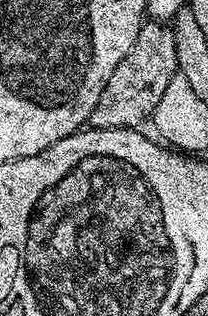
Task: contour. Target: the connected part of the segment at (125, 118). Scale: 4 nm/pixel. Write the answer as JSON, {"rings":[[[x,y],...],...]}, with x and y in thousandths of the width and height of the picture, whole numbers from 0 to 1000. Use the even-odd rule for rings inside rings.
{"rings":[[[779,63],[688,66],[654,139],[635,139],[615,177],[558,203],[558,228],[519,241],[519,266],[500,266],[500,291],[481,291],[462,342],[442,342],[428,396],[457,411],[639,411],[678,402],[678,386],[716,389],[750,329],[769,329],[769,304],[788,304],[808,263],[851,231],[832,92]]]}

